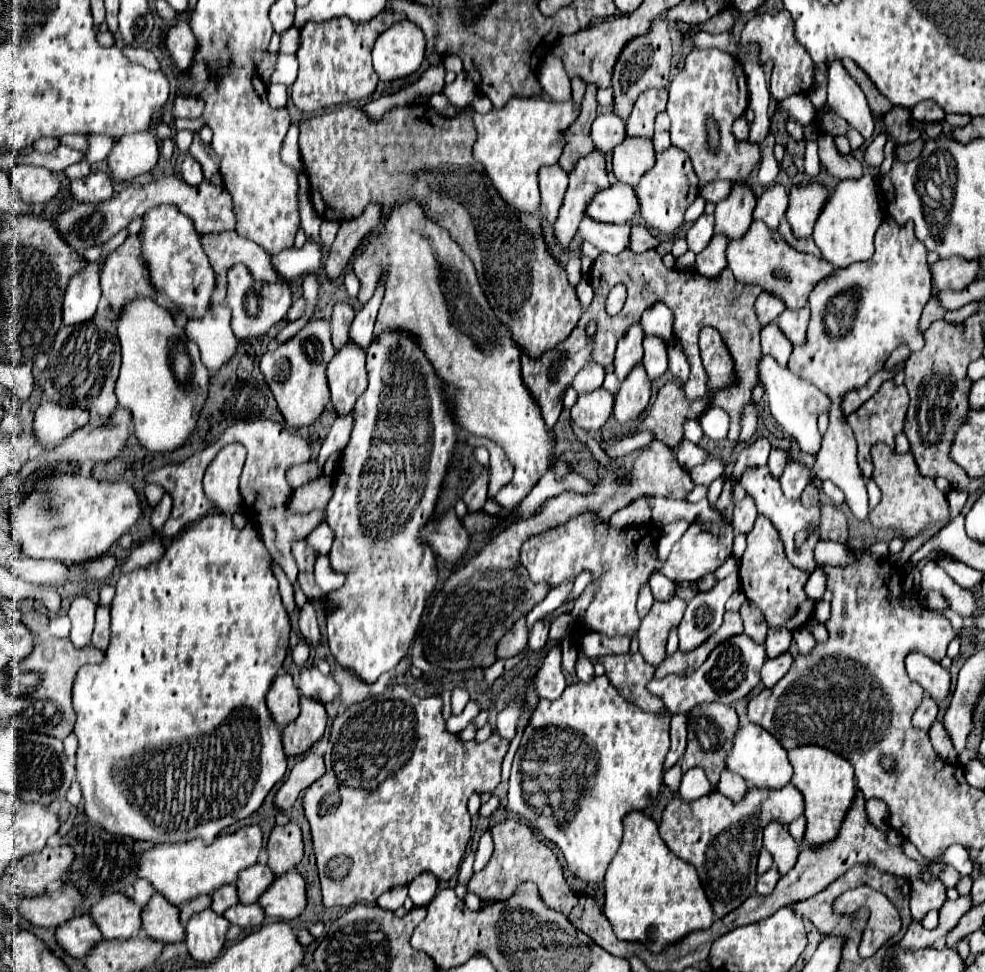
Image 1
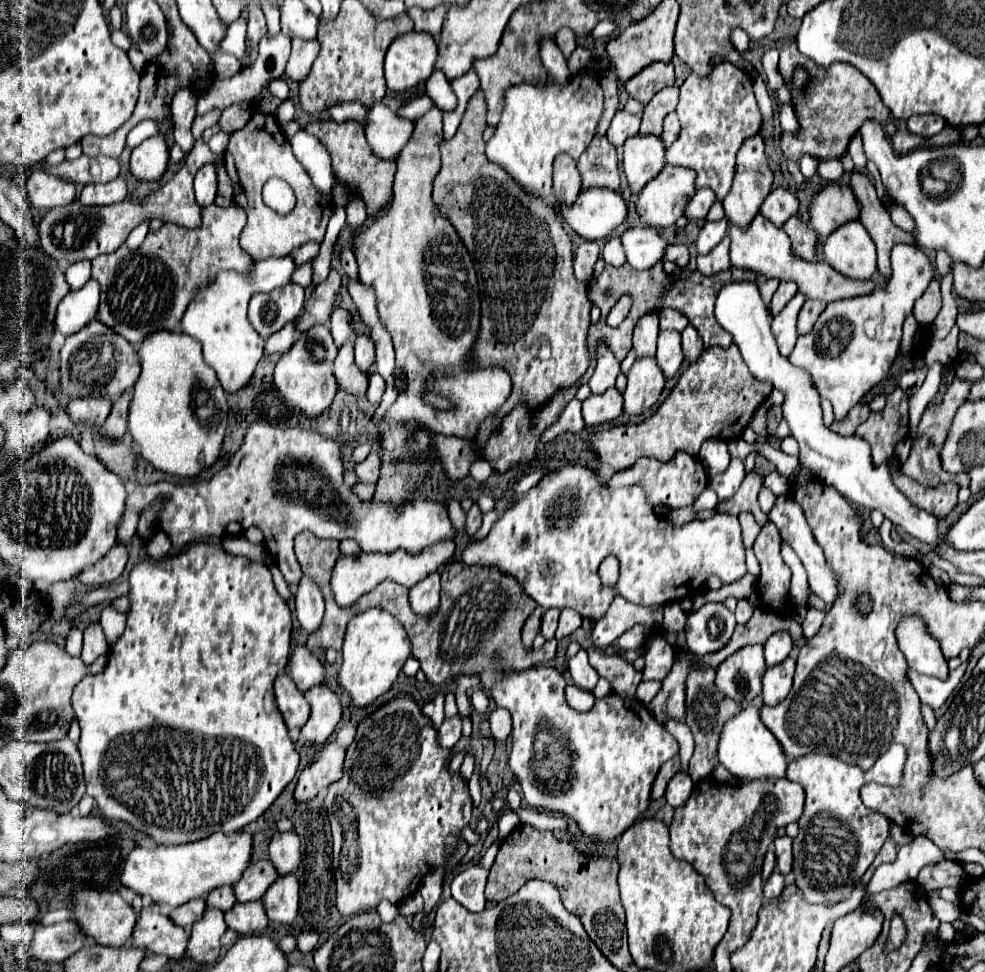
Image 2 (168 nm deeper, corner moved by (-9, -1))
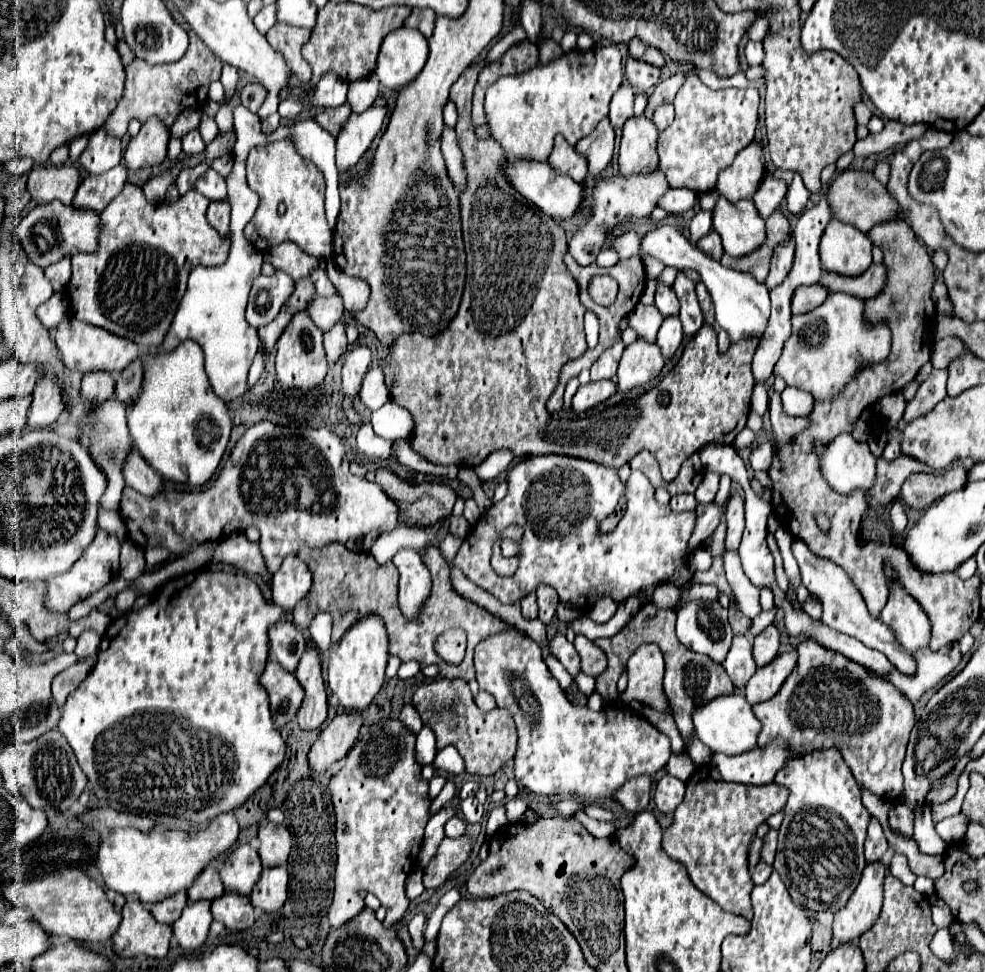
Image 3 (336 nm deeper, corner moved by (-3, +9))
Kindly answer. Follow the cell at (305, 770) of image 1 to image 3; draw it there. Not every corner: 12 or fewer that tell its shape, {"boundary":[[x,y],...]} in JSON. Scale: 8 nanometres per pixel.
{"boundary":[[342,713],[318,735],[308,753],[324,773],[358,741],[364,719]]}

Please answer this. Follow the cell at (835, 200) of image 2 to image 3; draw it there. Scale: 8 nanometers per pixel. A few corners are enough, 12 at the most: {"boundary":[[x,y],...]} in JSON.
{"boundary":[[868,171],[830,183],[834,219],[868,233],[902,217],[898,201]]}

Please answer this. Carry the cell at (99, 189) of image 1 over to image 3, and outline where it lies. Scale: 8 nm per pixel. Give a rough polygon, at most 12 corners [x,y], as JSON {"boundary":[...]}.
{"boundary":[[124,165],[80,183],[72,207],[100,213],[128,181]]}

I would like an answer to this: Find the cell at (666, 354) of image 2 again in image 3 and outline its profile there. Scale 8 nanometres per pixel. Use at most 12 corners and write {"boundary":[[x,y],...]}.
{"boundary":[[666,317],[656,341],[666,359],[682,343],[678,317]]}

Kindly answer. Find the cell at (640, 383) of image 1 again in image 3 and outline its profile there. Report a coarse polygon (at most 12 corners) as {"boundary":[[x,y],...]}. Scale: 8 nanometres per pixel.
{"boundary":[[638,337],[622,353],[618,391],[660,375],[664,357],[656,343]]}

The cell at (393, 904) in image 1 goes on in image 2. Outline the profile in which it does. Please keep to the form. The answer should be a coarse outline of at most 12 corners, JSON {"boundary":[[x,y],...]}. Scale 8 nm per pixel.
{"boundary":[[382,901],[378,913],[384,923],[398,917],[398,905]]}

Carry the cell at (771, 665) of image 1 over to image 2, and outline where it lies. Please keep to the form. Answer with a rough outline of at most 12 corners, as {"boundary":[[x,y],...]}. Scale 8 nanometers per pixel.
{"boundary":[[792,657],[770,667],[762,679],[764,705],[776,705],[792,687]]}

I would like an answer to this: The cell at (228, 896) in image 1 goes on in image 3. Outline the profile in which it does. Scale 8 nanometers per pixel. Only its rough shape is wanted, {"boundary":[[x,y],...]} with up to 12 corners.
{"boundary":[[212,865],[194,879],[186,891],[190,903],[212,901],[224,893]]}

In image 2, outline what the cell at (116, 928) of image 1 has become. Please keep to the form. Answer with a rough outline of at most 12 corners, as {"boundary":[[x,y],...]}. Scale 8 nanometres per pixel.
{"boundary":[[78,891],[76,921],[108,947],[132,939],[136,911],[118,891]]}

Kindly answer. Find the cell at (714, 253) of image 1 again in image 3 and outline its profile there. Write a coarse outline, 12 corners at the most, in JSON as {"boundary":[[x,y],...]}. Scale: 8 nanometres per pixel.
{"boundary":[[710,231],[698,243],[698,249],[720,261],[724,255],[720,235]]}

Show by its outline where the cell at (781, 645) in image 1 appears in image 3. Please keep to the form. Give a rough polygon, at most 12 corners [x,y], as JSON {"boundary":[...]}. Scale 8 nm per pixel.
{"boundary":[[778,627],[754,639],[754,661],[768,665],[778,653]]}

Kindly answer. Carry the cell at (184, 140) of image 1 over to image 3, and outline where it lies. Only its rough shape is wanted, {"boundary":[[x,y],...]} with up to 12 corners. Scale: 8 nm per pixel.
{"boundary":[[220,107],[216,113],[220,133],[232,127],[232,109]]}

